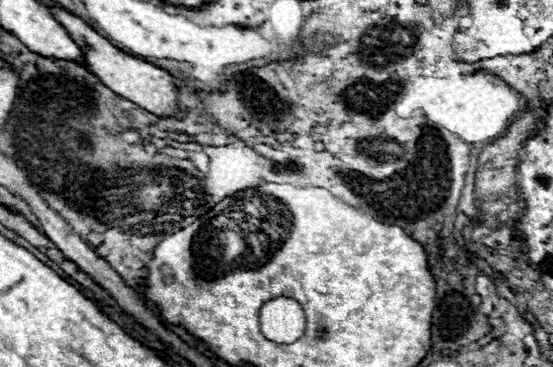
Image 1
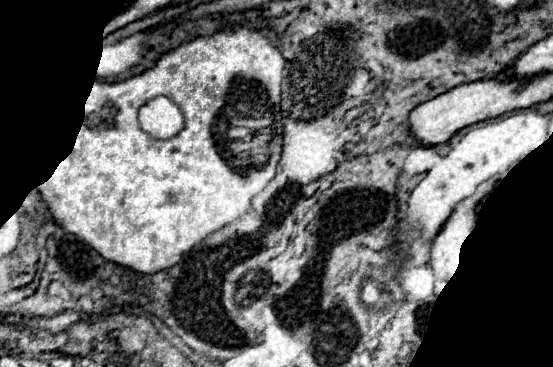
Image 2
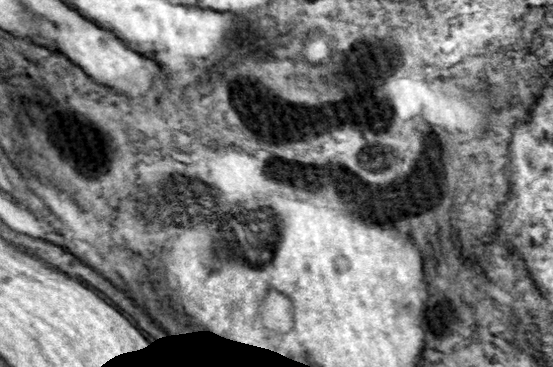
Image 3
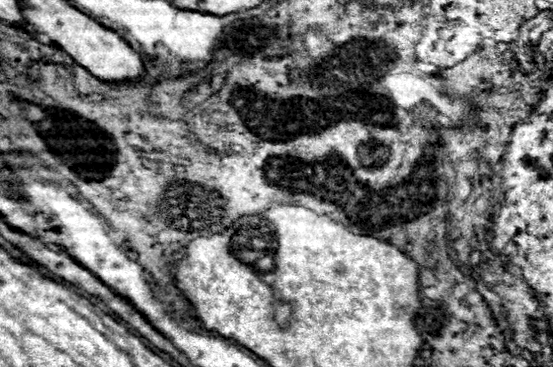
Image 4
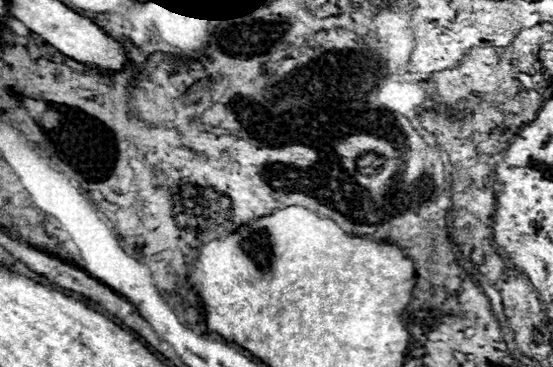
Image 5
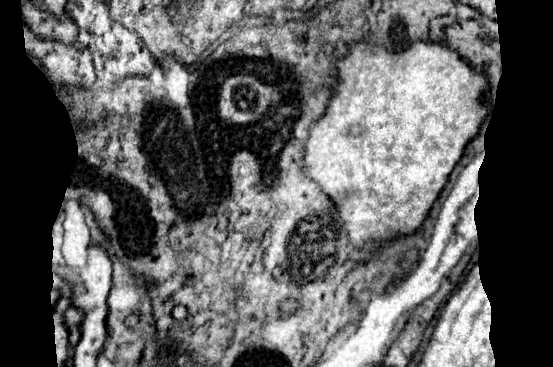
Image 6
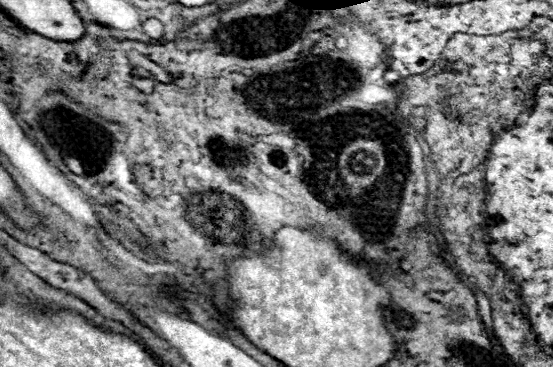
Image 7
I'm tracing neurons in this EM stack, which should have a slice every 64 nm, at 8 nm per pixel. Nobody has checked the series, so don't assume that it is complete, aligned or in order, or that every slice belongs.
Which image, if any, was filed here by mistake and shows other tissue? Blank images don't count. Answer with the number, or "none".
none

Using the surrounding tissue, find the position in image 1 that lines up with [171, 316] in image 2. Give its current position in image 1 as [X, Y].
[444, 208]

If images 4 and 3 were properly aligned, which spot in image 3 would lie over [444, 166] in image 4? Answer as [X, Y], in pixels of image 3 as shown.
[446, 166]

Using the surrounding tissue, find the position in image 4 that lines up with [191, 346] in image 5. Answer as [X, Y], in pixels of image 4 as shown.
[188, 341]

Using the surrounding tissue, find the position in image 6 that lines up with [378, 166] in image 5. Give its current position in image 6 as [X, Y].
[245, 87]

